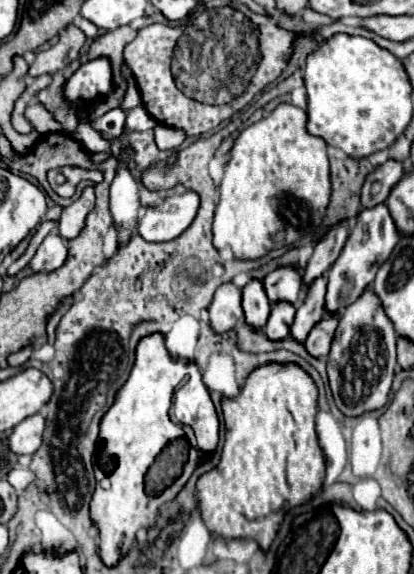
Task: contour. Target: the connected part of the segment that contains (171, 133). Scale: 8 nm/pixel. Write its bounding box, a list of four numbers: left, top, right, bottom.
[155,125,187,149]

